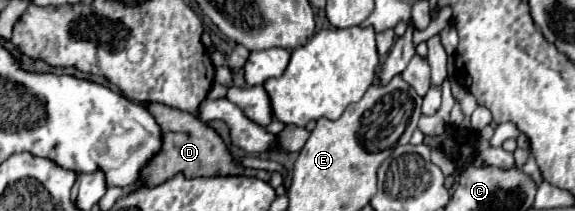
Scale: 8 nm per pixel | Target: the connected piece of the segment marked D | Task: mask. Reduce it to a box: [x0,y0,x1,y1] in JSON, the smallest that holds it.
[143,103,271,185]

